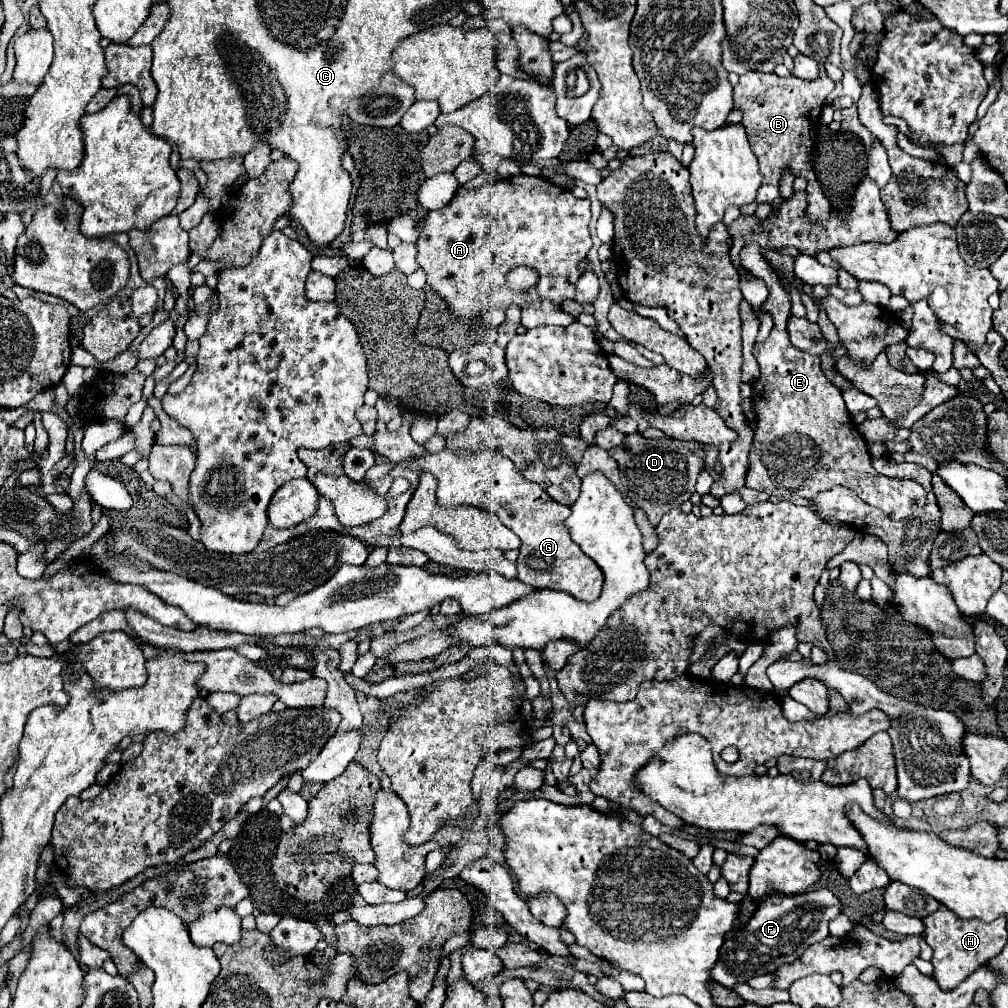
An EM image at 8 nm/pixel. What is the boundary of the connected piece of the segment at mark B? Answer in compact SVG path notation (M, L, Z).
M744 73L740 75L738 85L734 87L734 107L740 107L744 111L742 125L746 129L750 147L758 159L760 173L764 177L764 185L758 189L756 201L760 203L774 203L774 199L780 197L778 183L784 167L792 167L796 175L802 175L808 179L808 217L812 221L828 219L830 203L824 197L816 175L810 167L810 157L814 151L816 131L818 131L818 117L824 105L826 95L834 89L834 81L828 79L826 73L820 73L816 81L804 81L794 75L790 77L778 77L776 73Z

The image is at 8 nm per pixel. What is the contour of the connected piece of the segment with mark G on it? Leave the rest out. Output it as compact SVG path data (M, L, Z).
M444 449L434 455L426 455L408 463L408 469L428 471L438 479L436 501L444 507L472 505L494 513L508 529L512 529L522 545L516 561L518 579L526 585L538 589L558 589L574 595L580 601L594 601L602 591L602 571L600 567L576 547L564 527L570 507L556 503L540 485L526 481L508 457L502 457L496 451L472 453L466 459L460 459L450 449Z

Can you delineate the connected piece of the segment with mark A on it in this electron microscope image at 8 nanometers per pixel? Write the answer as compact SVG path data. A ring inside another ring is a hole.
M510 177L510 179L492 179L476 189L458 189L454 199L436 211L430 211L422 233L416 241L418 247L418 265L428 277L428 285L440 293L448 303L450 311L460 317L474 317L490 309L508 309L510 305L524 307L528 305L528 291L510 291L506 275L512 267L532 267L538 271L538 295L562 307L564 301L574 299L576 281L582 275L582 263L586 253L592 247L590 237L590 201L578 199L572 191L566 191L542 177ZM500 229L510 229L510 235L500 233Z

